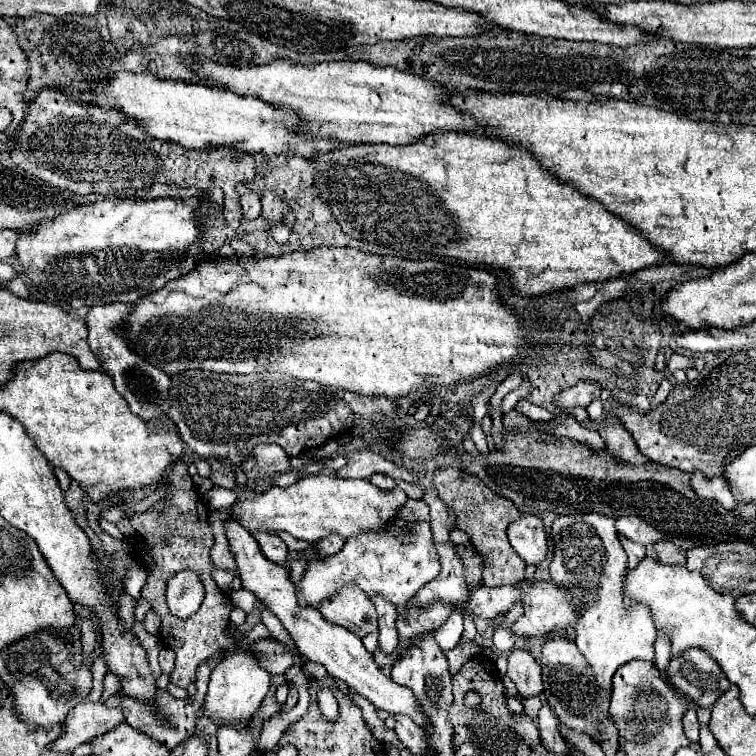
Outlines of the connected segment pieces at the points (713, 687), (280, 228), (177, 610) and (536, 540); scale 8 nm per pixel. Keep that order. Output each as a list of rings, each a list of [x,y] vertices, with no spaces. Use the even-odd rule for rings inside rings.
[[[691,649],[673,657],[667,667],[667,675],[671,675],[671,683],[695,701],[695,705],[705,709],[711,709],[731,685],[721,667],[701,649]]]
[[[285,224],[273,226],[270,230],[270,235],[279,244],[284,244],[288,241],[291,233],[291,227]]]
[[[193,571],[175,573],[167,583],[167,605],[175,617],[193,615],[203,601],[203,587]]]
[[[523,515],[507,529],[509,543],[515,553],[531,565],[539,565],[547,555],[547,535],[543,521],[535,515]]]

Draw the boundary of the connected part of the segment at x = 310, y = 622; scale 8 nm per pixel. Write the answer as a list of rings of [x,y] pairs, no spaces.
[[[229,519],[225,523],[225,537],[227,537],[231,553],[237,561],[243,587],[249,589],[251,593],[255,593],[267,605],[267,609],[279,617],[279,621],[291,633],[299,653],[307,661],[323,665],[329,675],[345,681],[355,693],[369,699],[377,709],[385,709],[391,715],[407,715],[409,719],[413,719],[413,723],[417,723],[425,731],[431,729],[431,723],[429,723],[427,715],[421,711],[421,705],[417,703],[413,693],[407,687],[393,683],[391,677],[383,675],[383,671],[375,665],[371,653],[367,653],[367,649],[361,645],[361,639],[357,635],[353,635],[351,631],[347,631],[343,627],[327,623],[323,619],[323,615],[319,613],[319,609],[299,607],[297,595],[295,595],[295,585],[289,579],[289,571],[283,565],[269,563],[269,559],[265,559],[265,555],[261,555],[261,549],[257,545],[257,541],[253,539],[253,535],[249,535],[241,527],[241,523],[233,523],[233,519]]]

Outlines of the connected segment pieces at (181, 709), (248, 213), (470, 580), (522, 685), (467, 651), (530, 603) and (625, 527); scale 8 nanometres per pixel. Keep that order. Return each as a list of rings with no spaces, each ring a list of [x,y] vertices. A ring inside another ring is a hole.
[[[225,655],[207,659],[205,663],[201,663],[201,667],[197,669],[197,681],[195,681],[197,691],[195,691],[195,695],[191,695],[189,699],[175,699],[175,697],[171,697],[169,693],[163,693],[163,691],[157,693],[157,703],[163,707],[163,711],[165,711],[167,715],[159,715],[159,713],[155,713],[153,707],[151,707],[149,703],[141,703],[141,701],[137,703],[137,699],[123,697],[121,703],[119,703],[119,707],[121,707],[121,713],[125,715],[125,721],[127,721],[131,727],[135,727],[137,731],[143,731],[145,735],[149,735],[149,737],[161,741],[167,749],[177,747],[181,741],[185,741],[185,739],[189,739],[189,737],[193,735],[193,731],[195,731],[195,719],[197,719],[197,711],[201,709],[203,699],[205,699],[205,693],[207,693],[209,675],[211,675],[211,671],[213,671],[213,665],[221,663],[221,659],[225,659]]]
[[[246,185],[237,187],[239,197],[239,205],[241,205],[241,215],[243,219],[255,219],[261,213],[261,195],[255,191],[251,191]]]
[[[455,545],[457,555],[465,567],[465,583],[469,589],[483,585],[483,557],[471,545]]]
[[[511,651],[507,661],[507,677],[517,685],[521,697],[533,697],[543,691],[541,667],[527,651]]]
[[[475,641],[459,643],[455,649],[447,651],[445,655],[447,655],[449,667],[451,667],[451,675],[455,675],[455,673],[461,669],[461,665],[463,665],[469,657],[473,657],[475,653],[479,653],[479,647],[477,647],[477,643],[475,643]]]
[[[523,579],[521,583],[515,585],[521,591],[521,599],[519,603],[523,605],[523,615],[509,625],[509,631],[517,637],[531,637],[531,639],[541,639],[545,635],[549,635],[551,631],[559,631],[559,629],[567,629],[567,627],[575,627],[577,625],[577,617],[581,611],[581,601],[571,597],[561,585],[549,581],[529,581]]]
[[[629,515],[629,517],[619,517],[615,521],[615,527],[621,535],[625,535],[627,539],[635,541],[635,543],[643,543],[649,545],[664,540],[665,535],[657,531],[655,527],[649,523],[645,523],[643,519],[637,519],[637,515]]]

